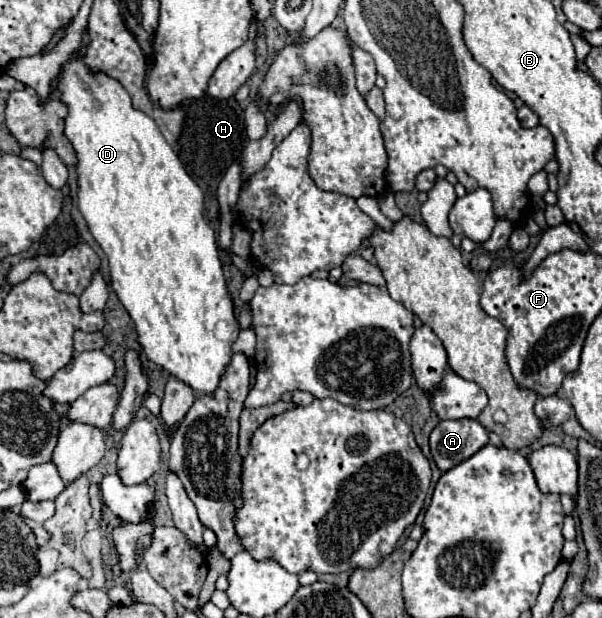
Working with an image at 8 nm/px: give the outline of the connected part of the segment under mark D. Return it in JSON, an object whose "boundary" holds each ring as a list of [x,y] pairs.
{"boundary":[[[72,58],[62,66],[62,70],[60,70],[60,74],[58,74],[58,78],[54,80],[52,86],[56,86],[62,92],[62,102],[68,106],[64,134],[72,142],[72,146],[76,150],[76,156],[78,156],[78,164],[76,164],[76,170],[78,170],[78,210],[86,218],[92,236],[96,238],[96,242],[100,244],[100,248],[104,250],[104,254],[108,258],[112,288],[114,288],[118,300],[122,302],[122,306],[126,308],[126,312],[130,314],[130,318],[136,324],[138,342],[140,342],[140,346],[144,350],[144,356],[152,364],[158,364],[158,368],[162,368],[166,374],[178,378],[180,382],[190,386],[194,392],[214,394],[222,374],[226,372],[226,366],[230,366],[232,344],[238,338],[240,326],[238,326],[238,322],[234,318],[234,306],[232,306],[232,298],[228,294],[228,286],[226,286],[226,278],[224,278],[224,270],[222,270],[222,262],[220,262],[220,254],[218,254],[216,236],[214,236],[214,230],[208,226],[208,222],[204,218],[204,194],[202,194],[202,190],[188,176],[188,172],[184,170],[180,158],[174,154],[174,150],[168,146],[168,142],[160,134],[156,122],[150,116],[146,116],[144,112],[132,108],[130,96],[120,86],[120,82],[116,82],[114,78],[110,78],[106,74],[92,74],[88,66],[84,66],[78,58]]]}

